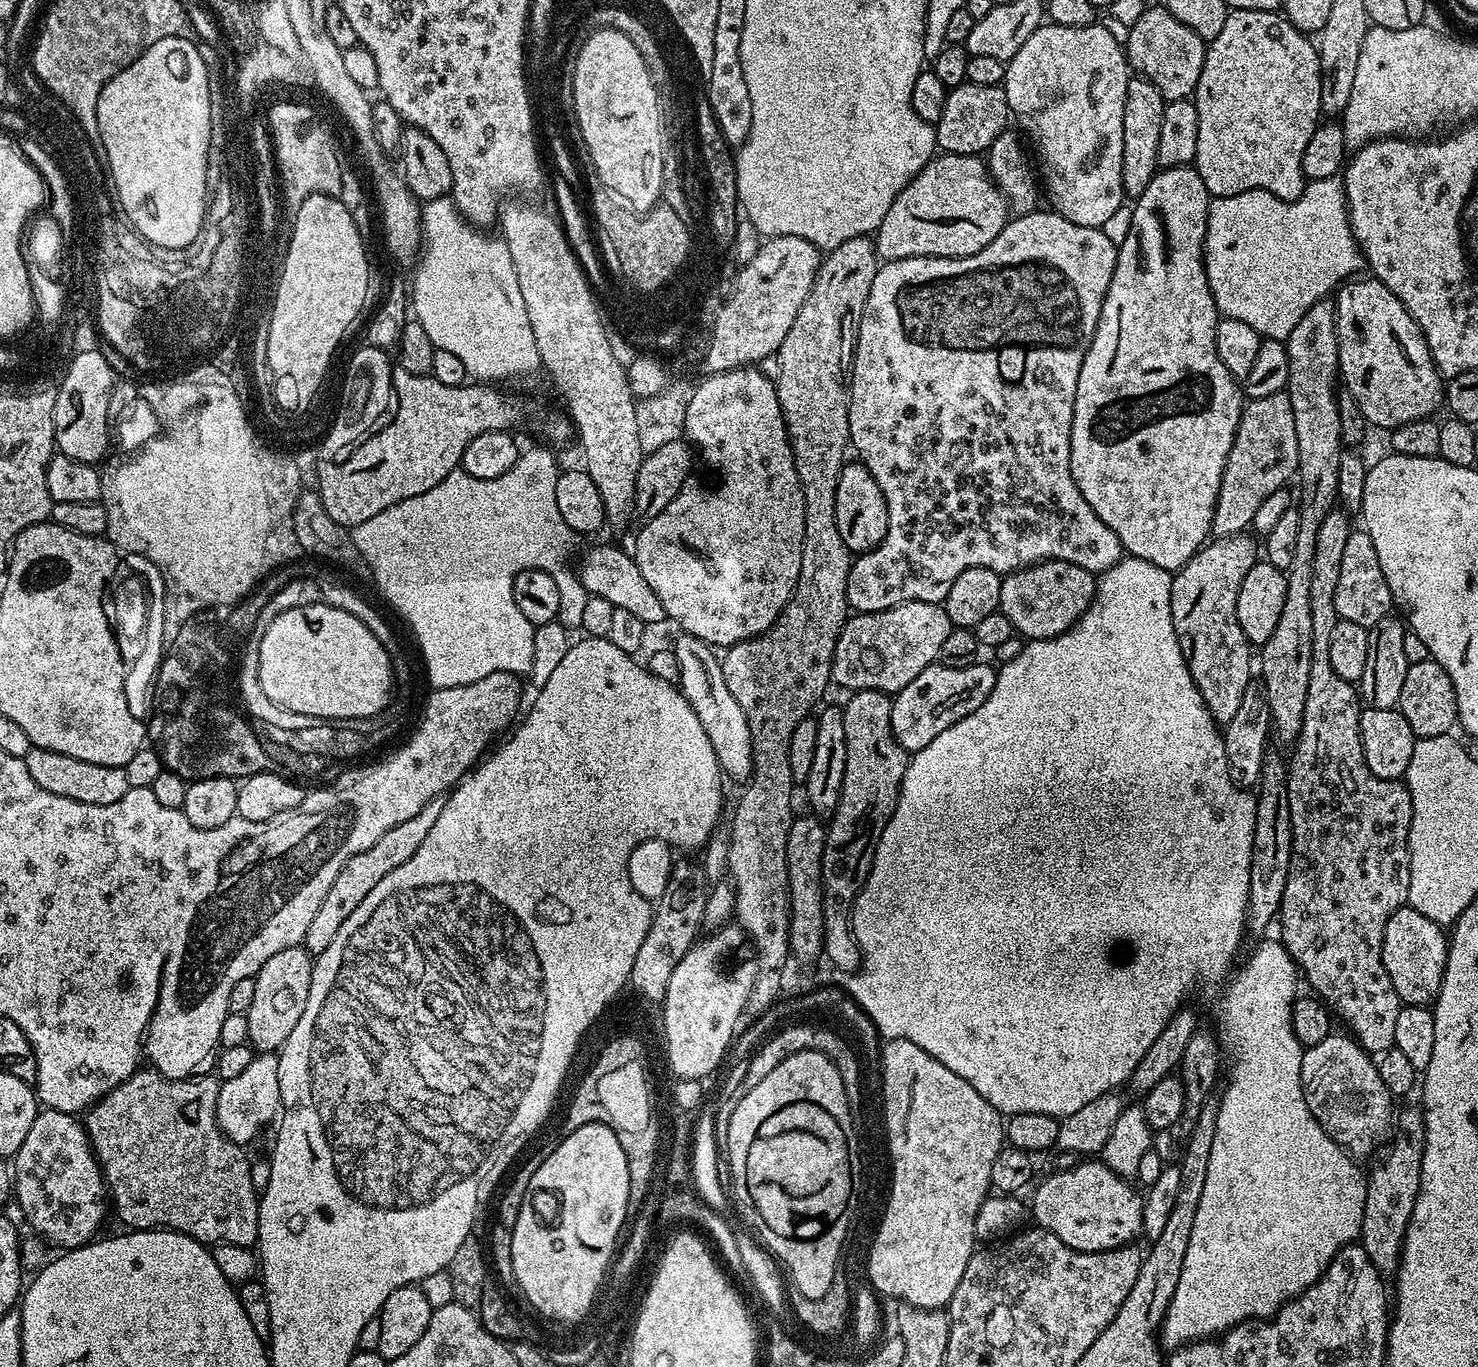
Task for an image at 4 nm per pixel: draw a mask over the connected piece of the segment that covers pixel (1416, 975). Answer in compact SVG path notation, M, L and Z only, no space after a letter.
M1401 906L1390 922L1386 922L1382 938L1382 962L1386 966L1386 974L1390 974L1390 982L1394 982L1401 1005L1428 1006L1435 1001L1442 986L1449 943L1449 937L1441 925L1426 918L1426 914L1418 914L1418 910L1410 906Z

